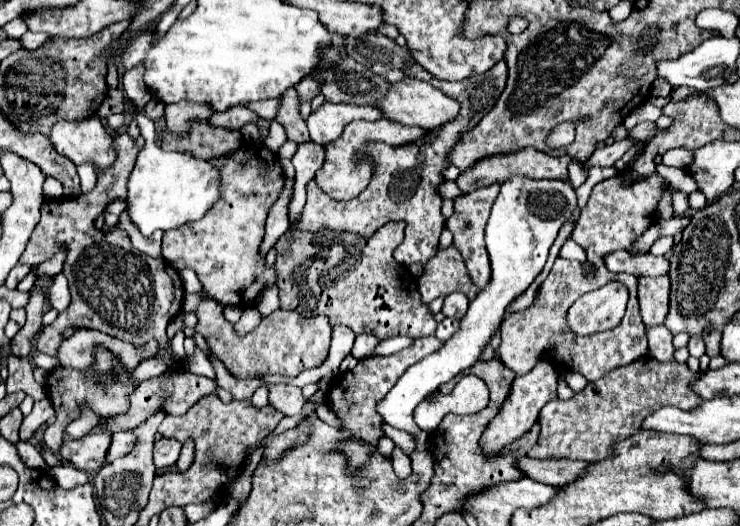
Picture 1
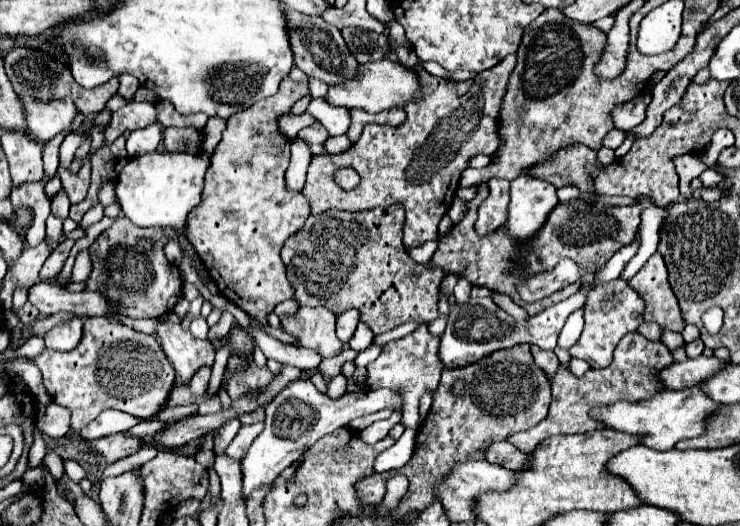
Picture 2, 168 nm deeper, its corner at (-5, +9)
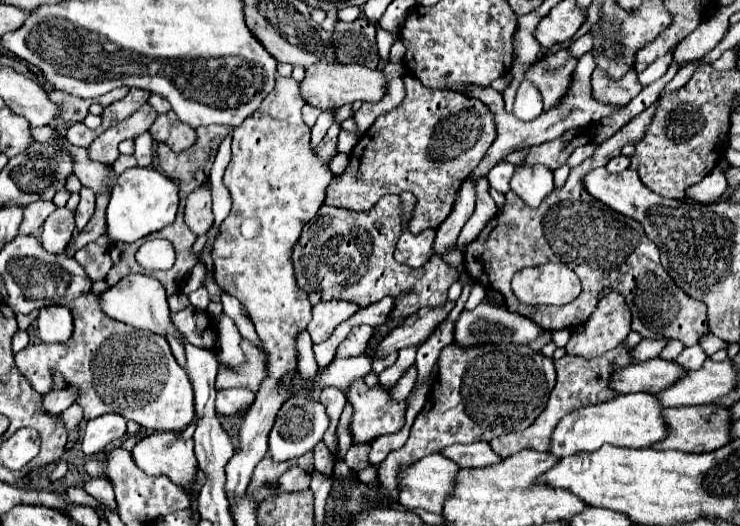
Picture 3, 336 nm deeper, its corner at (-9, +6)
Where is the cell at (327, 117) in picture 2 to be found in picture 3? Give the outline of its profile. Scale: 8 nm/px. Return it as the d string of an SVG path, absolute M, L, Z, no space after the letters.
M342 130L340 138L338 138L338 150L340 150L340 152L350 154L350 152L352 152L352 148L356 146L356 142L358 142L358 138L356 138L354 134L350 134L350 132L344 132L344 130Z

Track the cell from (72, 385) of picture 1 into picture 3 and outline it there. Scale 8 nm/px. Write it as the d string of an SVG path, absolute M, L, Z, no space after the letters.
M88 292L80 298L72 300L72 316L74 316L74 332L64 344L38 344L28 346L16 354L16 368L18 372L30 382L34 388L46 386L46 388L34 388L38 394L48 394L50 386L50 370L56 368L64 374L68 384L80 386L78 404L84 408L84 418L92 420L96 416L116 412L124 416L126 420L138 422L142 428L150 432L180 432L194 420L194 394L192 384L188 380L188 374L184 368L176 364L172 358L170 346L164 336L152 334L150 330L138 330L134 326L122 324L100 308L100 294Z

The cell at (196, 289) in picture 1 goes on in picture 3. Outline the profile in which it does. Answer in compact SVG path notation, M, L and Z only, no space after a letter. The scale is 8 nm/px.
M132 168L118 176L106 208L106 236L110 242L136 242L152 230L160 230L174 222L178 210L178 186L164 174L152 168Z

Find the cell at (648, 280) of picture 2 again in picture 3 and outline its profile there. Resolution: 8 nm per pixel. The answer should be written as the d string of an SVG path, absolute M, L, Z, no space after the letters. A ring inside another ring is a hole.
M650 106L612 138L602 142L588 160L570 170L570 176L562 188L554 186L554 190L536 210L524 206L514 192L508 192L504 212L496 214L480 232L480 236L466 248L466 272L480 286L500 292L510 312L534 320L542 330L554 332L586 324L608 282L612 292L618 292L626 298L626 304L632 312L632 330L642 338L680 340L684 346L698 344L700 338L708 334L706 304L702 300L690 298L676 286L670 274L666 274L666 270L660 266L660 254L656 246L648 242L644 228L636 220L608 210L606 204L598 202L586 192L582 182L590 170L606 166L612 156L618 156L624 144L638 142L644 136L654 110L656 108ZM546 262L568 264L568 268L574 270L582 282L582 294L566 306L524 306L516 300L510 288L512 276L516 270Z

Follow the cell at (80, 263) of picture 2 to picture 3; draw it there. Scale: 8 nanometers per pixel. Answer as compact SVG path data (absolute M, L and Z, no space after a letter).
M90 242L90 244L82 246L80 250L76 250L74 258L84 266L90 280L106 278L112 268L112 258L108 254L108 248L102 248L96 242Z

